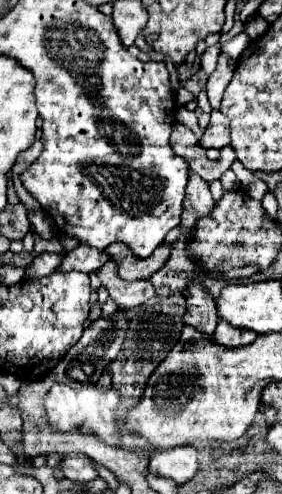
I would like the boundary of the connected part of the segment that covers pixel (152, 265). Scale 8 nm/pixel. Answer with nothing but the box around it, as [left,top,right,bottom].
[108,243,172,281]

